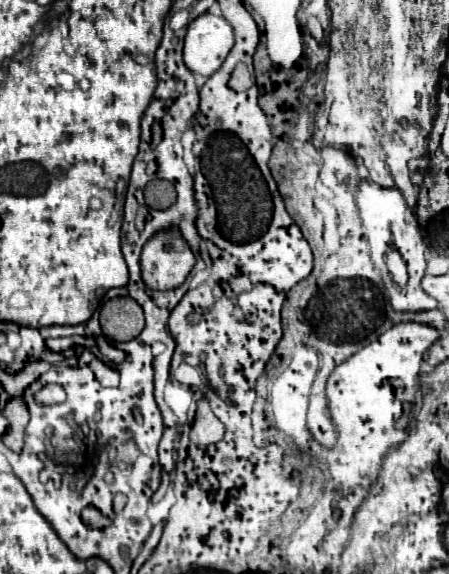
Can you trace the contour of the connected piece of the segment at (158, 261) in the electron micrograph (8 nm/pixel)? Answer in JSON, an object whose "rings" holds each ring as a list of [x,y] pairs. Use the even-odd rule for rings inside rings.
{"rings":[[[172,229],[158,231],[146,241],[142,251],[142,279],[150,289],[168,291],[180,287],[196,265],[196,257],[182,233]]]}

